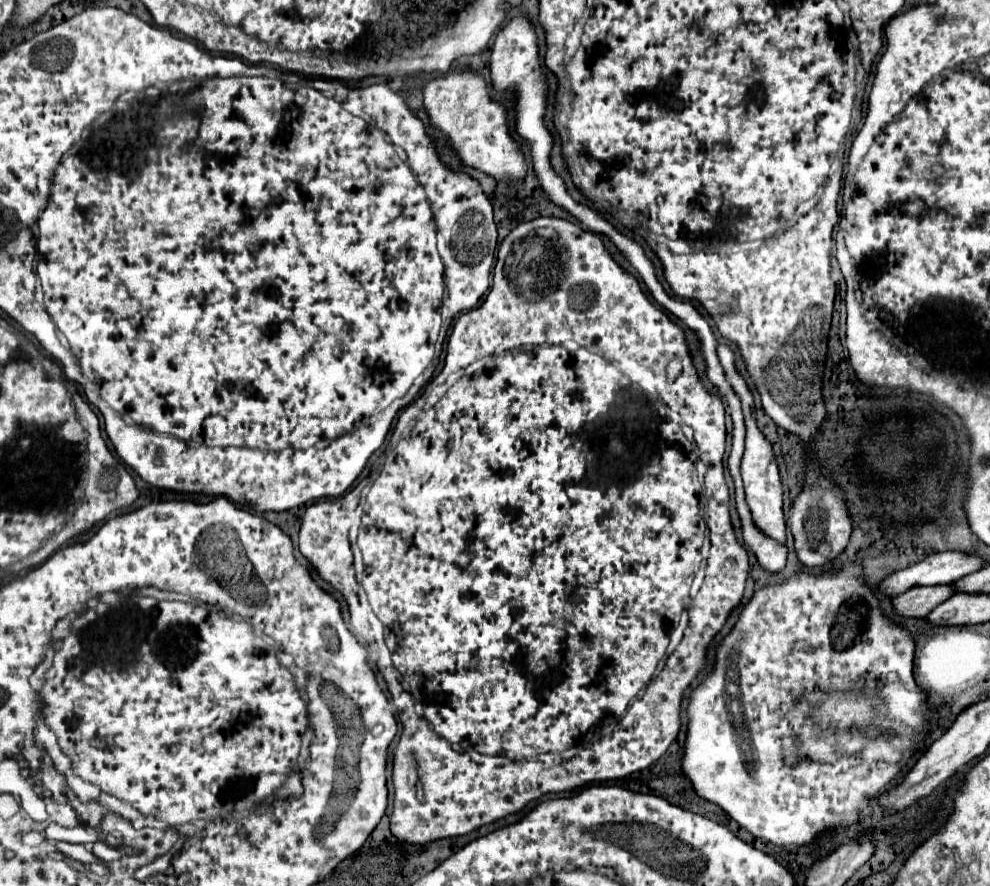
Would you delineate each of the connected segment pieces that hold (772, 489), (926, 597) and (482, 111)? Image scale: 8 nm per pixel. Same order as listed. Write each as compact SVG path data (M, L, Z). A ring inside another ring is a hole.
M718 345L716 349L718 353L718 361L726 373L728 383L732 385L734 393L740 397L742 401L742 413L744 413L744 425L746 425L746 451L740 463L740 473L742 473L742 481L744 481L744 493L746 493L746 505L752 513L752 521L754 525L770 539L778 541L780 545L786 543L786 523L784 523L784 513L782 513L782 485L780 485L780 471L772 453L770 443L766 441L766 437L760 433L760 429L756 427L756 419L754 419L754 399L752 393L746 385L746 381L736 373L734 367L734 353L728 345Z
M934 585L934 587L914 587L902 595L892 599L896 615L900 617L924 617L936 605L952 597L950 585Z
M464 69L432 79L424 87L424 107L430 123L450 139L466 167L480 169L496 181L520 181L526 177L528 163L506 129L506 107L488 97L486 81L478 73Z

